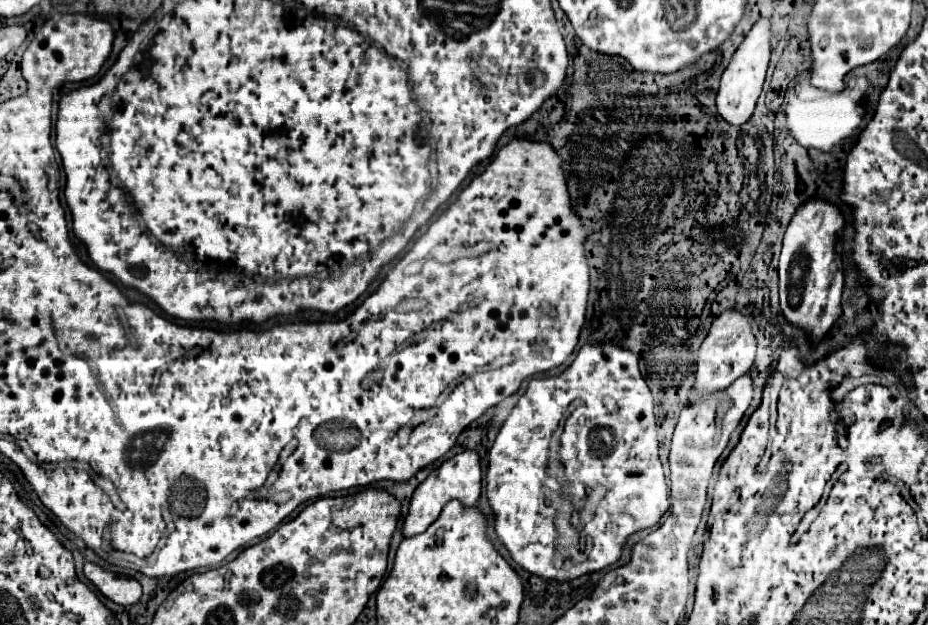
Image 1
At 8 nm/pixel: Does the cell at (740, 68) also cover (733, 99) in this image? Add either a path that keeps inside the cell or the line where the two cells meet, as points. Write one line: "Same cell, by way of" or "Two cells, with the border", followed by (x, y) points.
Same cell, by way of (741, 80)

